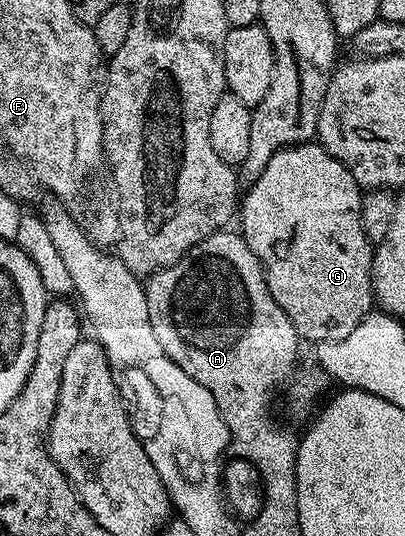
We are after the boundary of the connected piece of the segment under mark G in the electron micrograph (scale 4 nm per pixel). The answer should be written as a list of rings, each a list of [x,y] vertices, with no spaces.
[[[311,141],[308,143],[298,143],[295,147],[284,147],[282,150],[278,151],[270,161],[268,165],[264,165],[264,171],[260,173],[260,177],[256,177],[256,181],[252,184],[249,184],[245,188],[244,194],[240,199],[240,219],[242,215],[242,228],[240,228],[240,234],[243,239],[246,240],[246,244],[252,249],[252,253],[259,261],[262,262],[262,272],[266,275],[266,284],[268,289],[272,293],[272,297],[276,301],[276,305],[280,305],[280,309],[284,309],[284,313],[288,313],[288,321],[292,321],[292,325],[298,330],[299,336],[303,340],[311,339],[314,345],[320,343],[327,343],[328,341],[344,341],[344,337],[348,337],[348,333],[352,333],[352,329],[356,329],[356,325],[360,325],[360,321],[364,321],[366,315],[371,314],[372,308],[375,306],[374,302],[374,291],[369,287],[370,286],[370,274],[372,273],[372,261],[374,260],[374,249],[375,244],[372,244],[368,241],[368,237],[364,233],[364,225],[360,225],[360,201],[364,194],[363,188],[358,186],[356,177],[352,177],[352,173],[347,167],[342,164],[340,161],[336,161],[336,157],[332,157],[332,153],[328,153],[322,144],[317,141]]]

